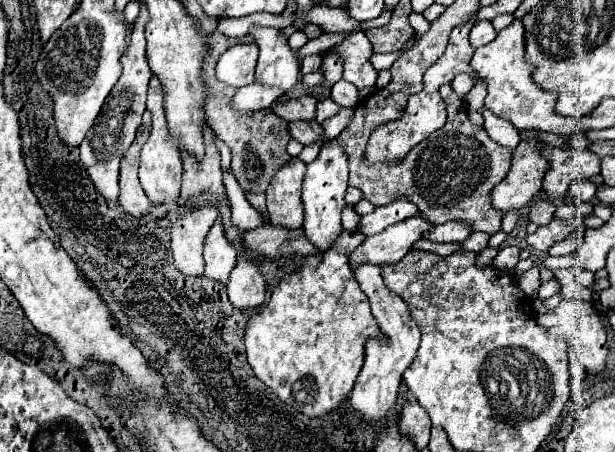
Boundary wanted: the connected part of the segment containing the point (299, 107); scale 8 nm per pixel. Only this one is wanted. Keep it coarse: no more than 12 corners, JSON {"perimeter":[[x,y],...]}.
{"perimeter":[[315,98],[275,100],[271,110],[285,122],[315,120]]}

